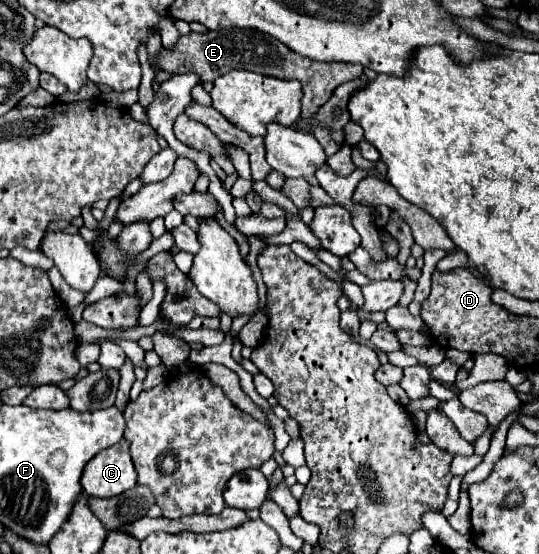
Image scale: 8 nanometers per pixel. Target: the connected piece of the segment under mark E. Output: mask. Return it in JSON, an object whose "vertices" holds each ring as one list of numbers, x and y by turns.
{"vertices":[[247,28,189,32,185,36,179,36,179,40,173,48,161,48,159,54,155,56,155,64,159,66,159,70,165,70,169,76,195,72,201,78,201,82,215,82,219,76,227,74,229,70,237,70,237,68,259,72,265,76,283,78,283,80,299,80,301,88,303,88,301,118,305,118,305,120,313,118,317,108,329,100,331,92,339,84,355,80,363,72,363,66,359,66,359,64,313,62,305,56,299,56,297,52,293,52,291,48,281,44,277,38,267,36,259,30,247,30]]}

